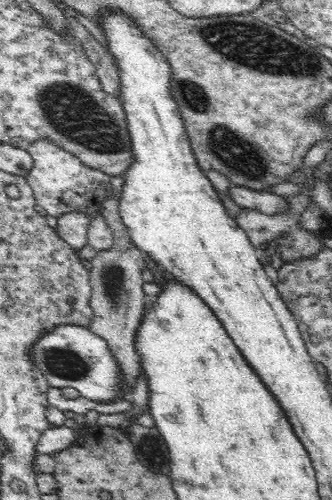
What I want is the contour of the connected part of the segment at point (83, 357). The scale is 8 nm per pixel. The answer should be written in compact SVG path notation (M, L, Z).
M59 324L49 329L31 346L31 361L50 386L75 388L79 395L89 400L111 400L124 392L121 370L112 349L84 325Z

